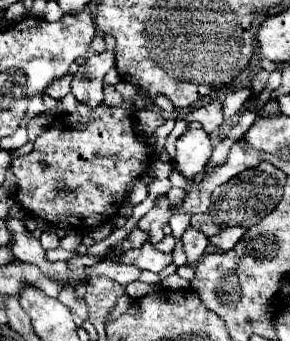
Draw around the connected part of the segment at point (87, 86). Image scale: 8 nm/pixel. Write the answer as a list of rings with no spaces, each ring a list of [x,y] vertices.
[[[106,50],[102,54],[90,56],[74,74],[72,80],[72,94],[78,98],[78,102],[86,106],[100,106],[104,102],[102,92],[102,78],[106,72],[114,66],[114,52]]]

